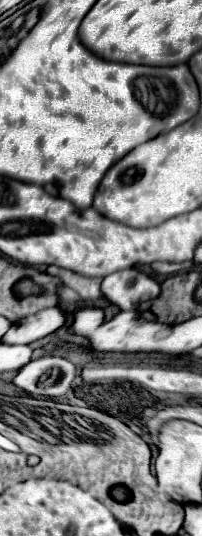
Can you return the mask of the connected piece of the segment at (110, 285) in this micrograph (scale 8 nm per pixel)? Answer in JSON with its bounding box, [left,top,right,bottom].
[102,268,160,310]

